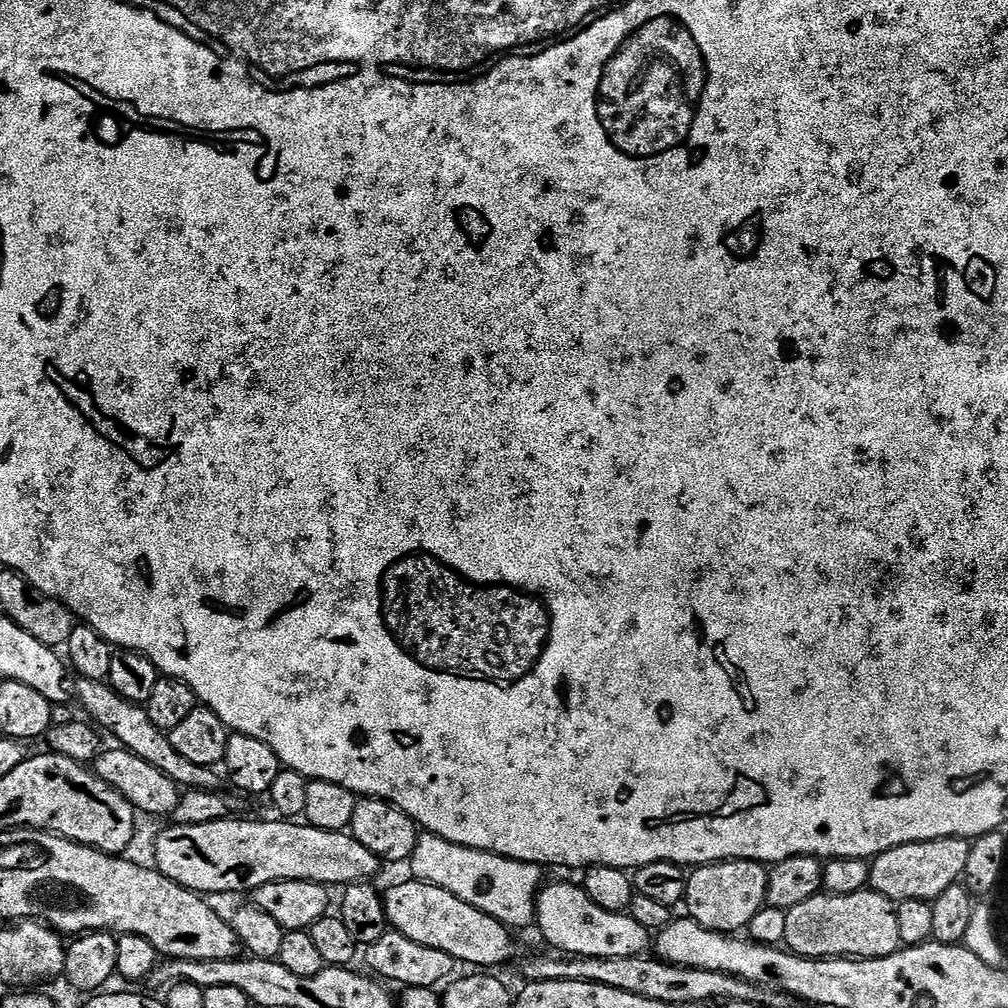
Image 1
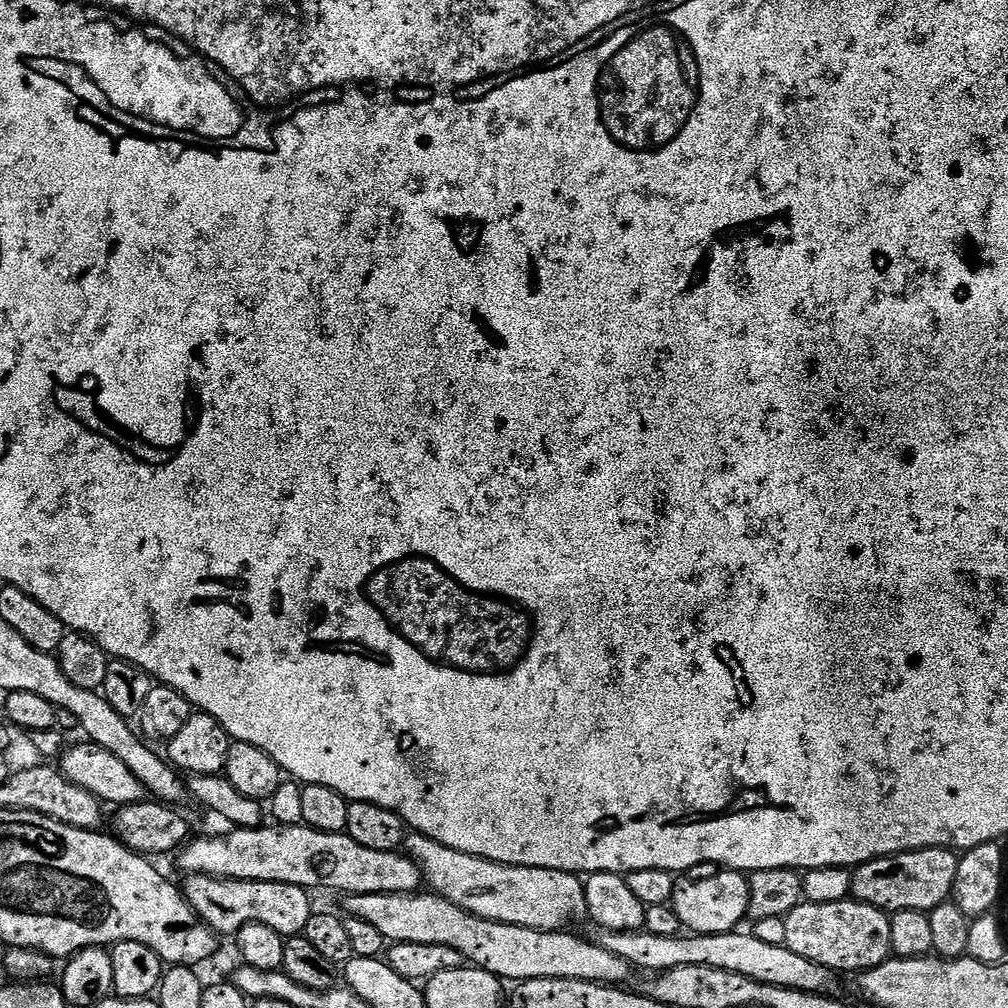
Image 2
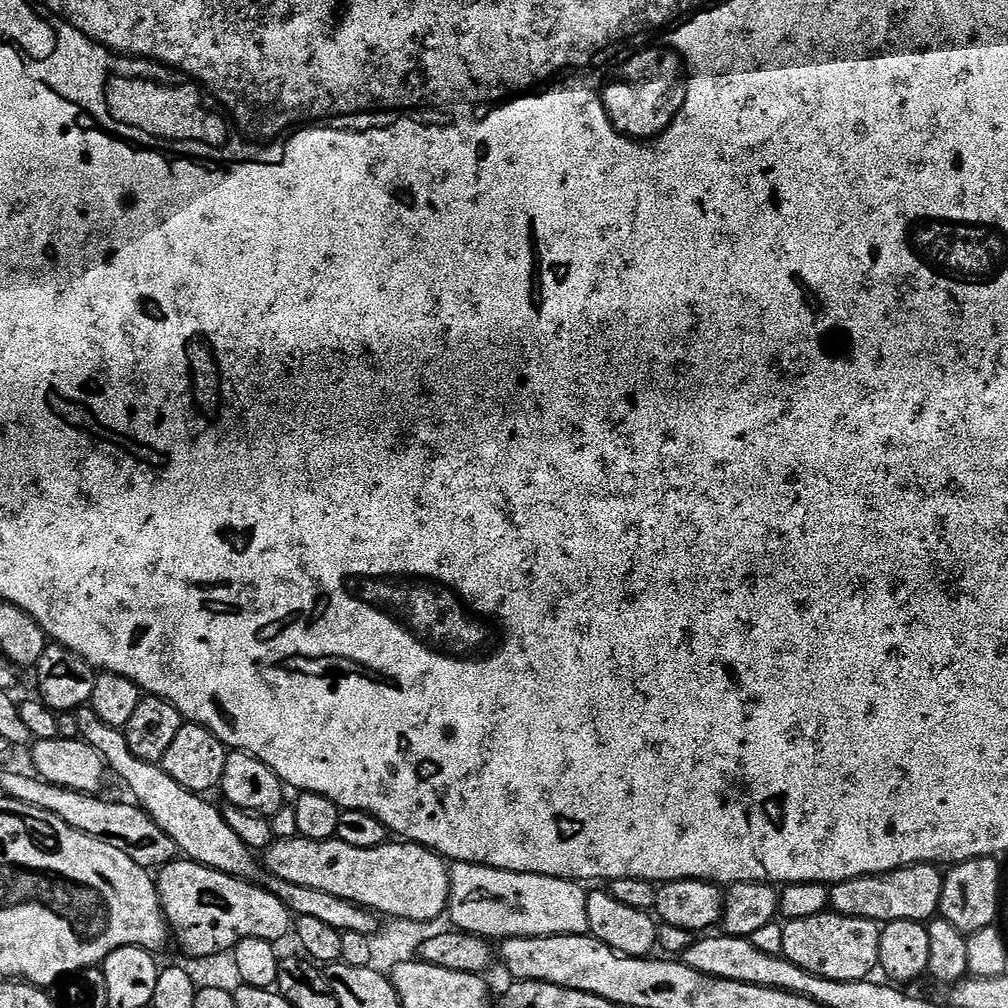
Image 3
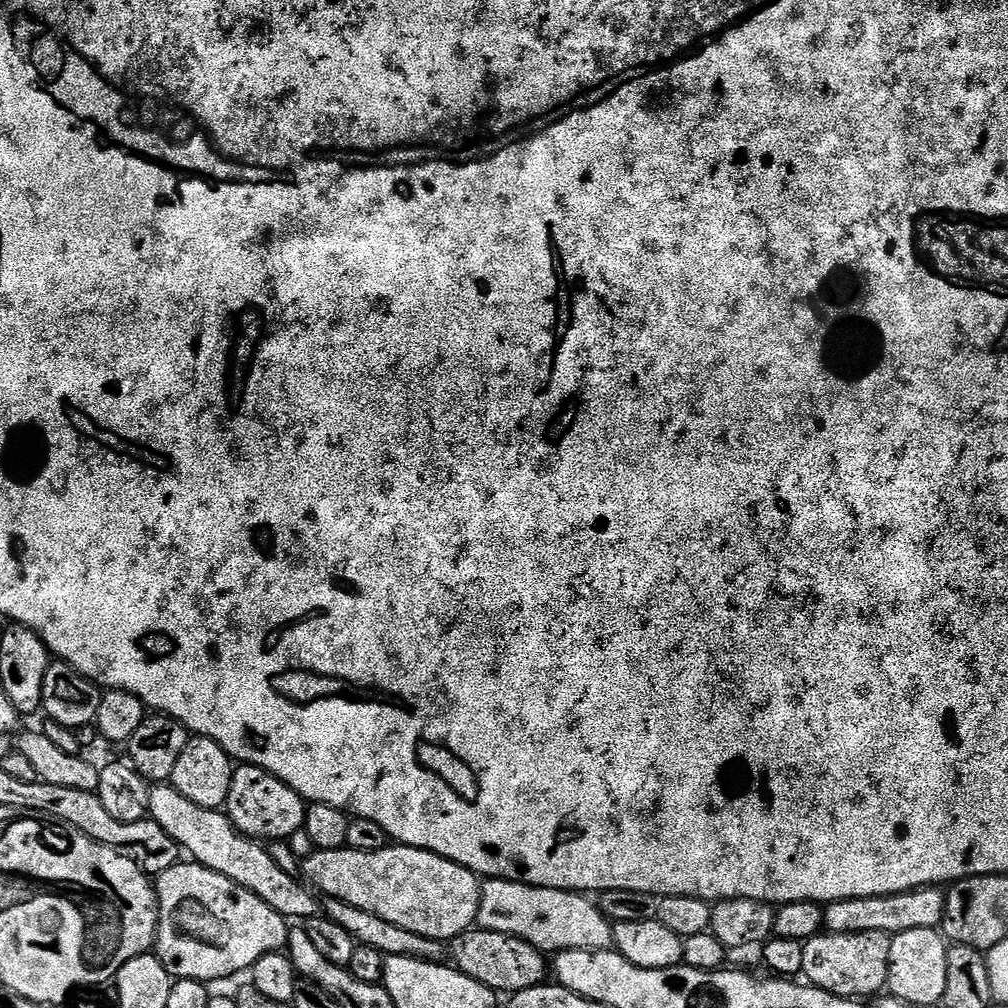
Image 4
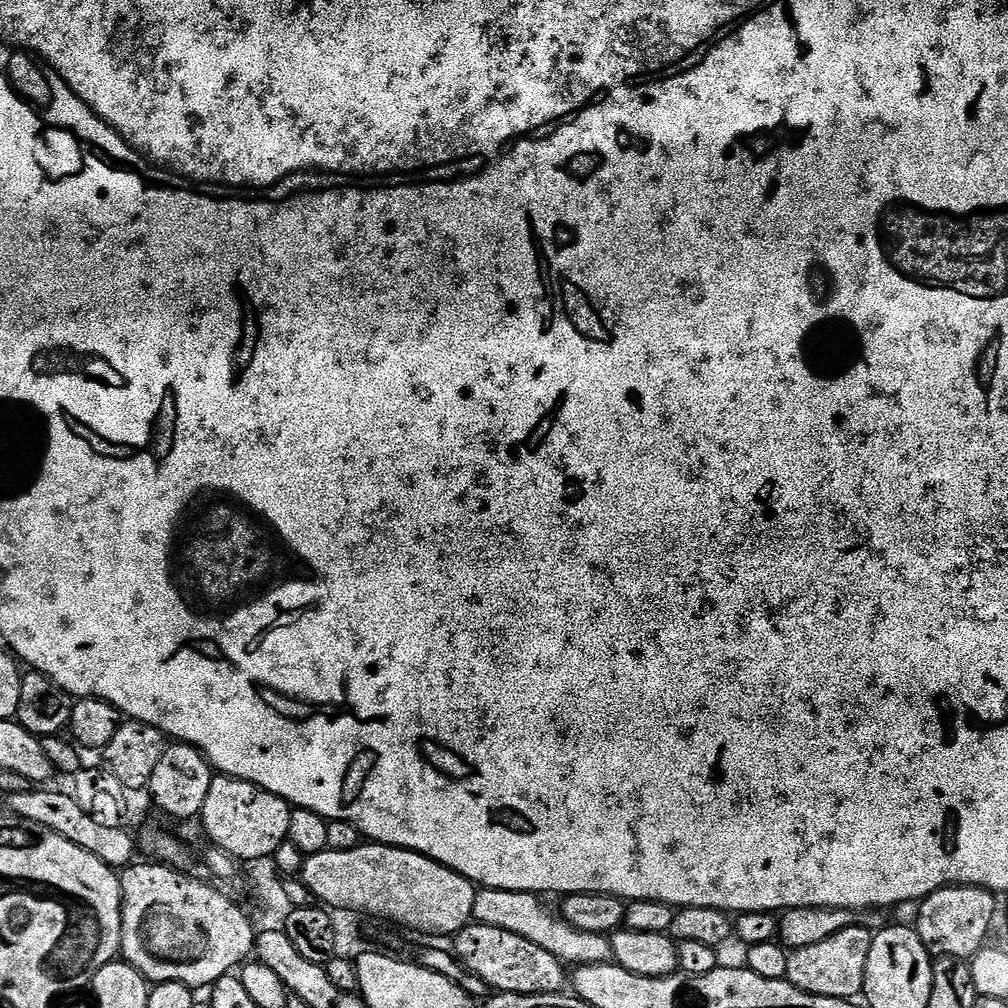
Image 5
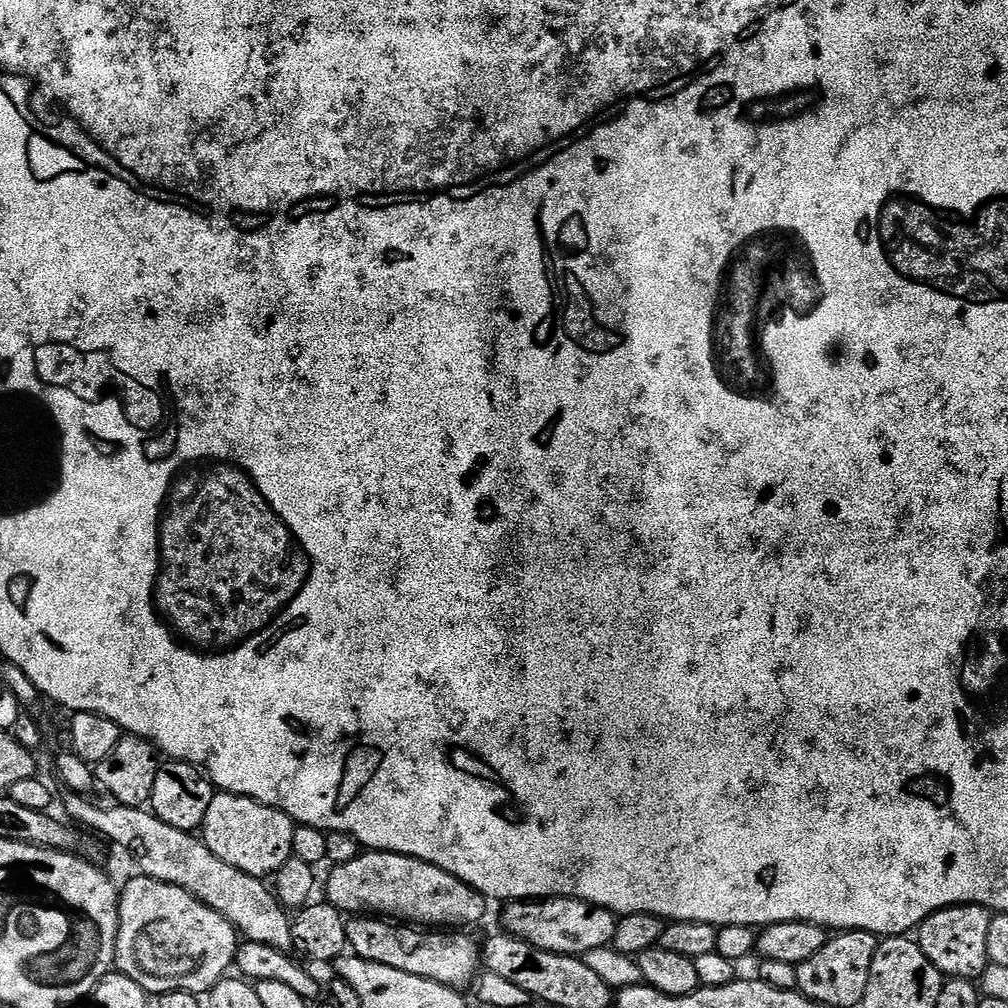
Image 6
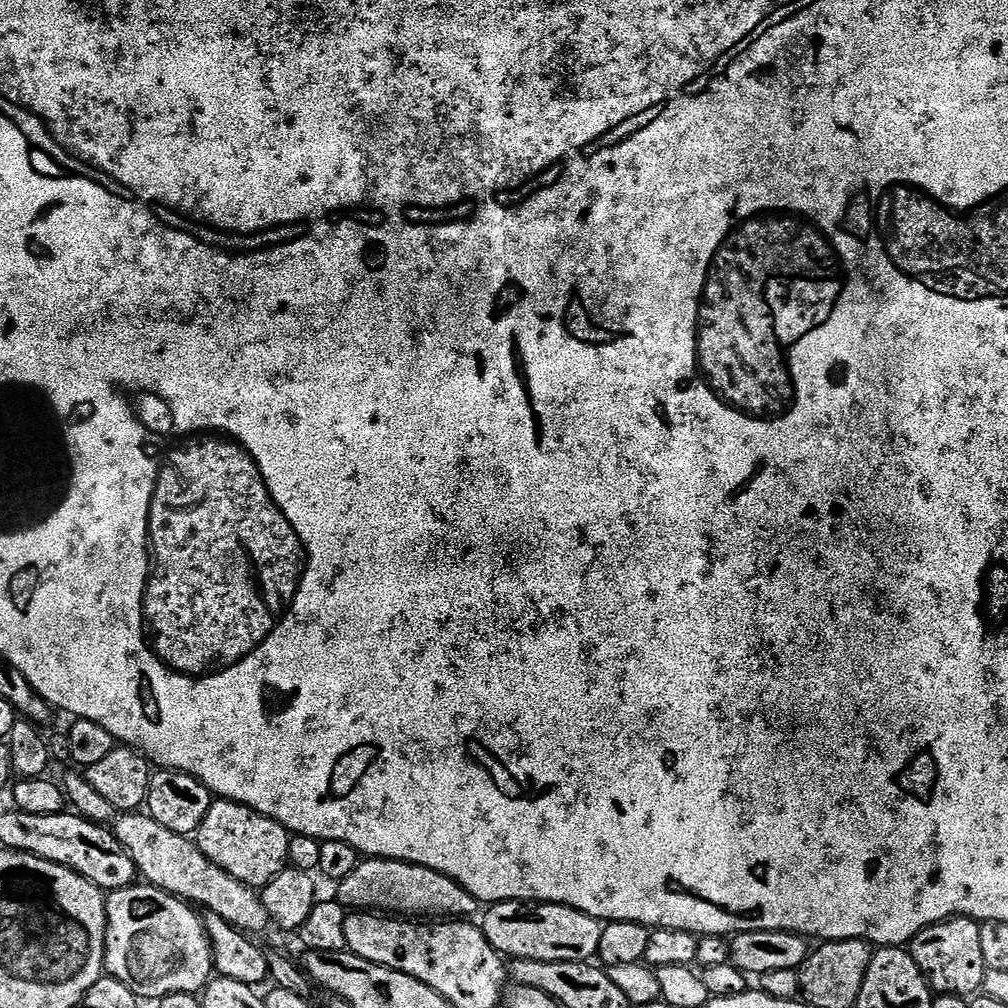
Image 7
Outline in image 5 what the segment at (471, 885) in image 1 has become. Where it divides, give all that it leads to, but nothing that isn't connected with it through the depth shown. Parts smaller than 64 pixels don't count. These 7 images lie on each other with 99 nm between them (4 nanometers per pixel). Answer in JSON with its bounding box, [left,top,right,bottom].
[474,888,613,966]

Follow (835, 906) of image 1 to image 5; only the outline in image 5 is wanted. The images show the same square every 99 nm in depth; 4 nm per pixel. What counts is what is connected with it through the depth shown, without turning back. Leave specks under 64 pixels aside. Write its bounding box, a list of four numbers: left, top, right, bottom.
[788,927,873,1000]

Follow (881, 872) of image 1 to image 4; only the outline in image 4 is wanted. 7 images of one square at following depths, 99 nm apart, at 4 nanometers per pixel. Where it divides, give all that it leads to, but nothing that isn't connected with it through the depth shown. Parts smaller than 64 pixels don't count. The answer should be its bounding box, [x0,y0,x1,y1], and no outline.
[823,887,943,937]

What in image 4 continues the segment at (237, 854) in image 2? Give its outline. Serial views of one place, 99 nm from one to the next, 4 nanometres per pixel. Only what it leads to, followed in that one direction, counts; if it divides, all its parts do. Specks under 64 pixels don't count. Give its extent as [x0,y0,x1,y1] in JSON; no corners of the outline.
[304,846,481,942]

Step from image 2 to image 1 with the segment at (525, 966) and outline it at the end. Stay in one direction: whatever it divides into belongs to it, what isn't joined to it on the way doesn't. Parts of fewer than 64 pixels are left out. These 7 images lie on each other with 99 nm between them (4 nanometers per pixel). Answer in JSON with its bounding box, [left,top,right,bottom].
[383,878,512,970]

